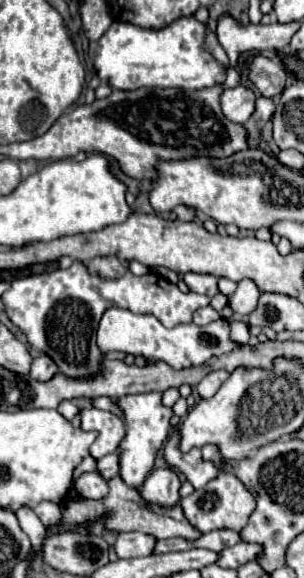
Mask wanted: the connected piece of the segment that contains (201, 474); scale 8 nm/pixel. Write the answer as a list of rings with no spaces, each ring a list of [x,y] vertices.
[[[169,437],[167,445],[165,445],[165,459],[171,467],[181,469],[185,473],[187,481],[195,489],[201,489],[207,481],[215,479],[223,471],[223,467],[215,465],[213,461],[203,461],[201,449],[191,449],[189,453],[181,453],[177,437]]]

